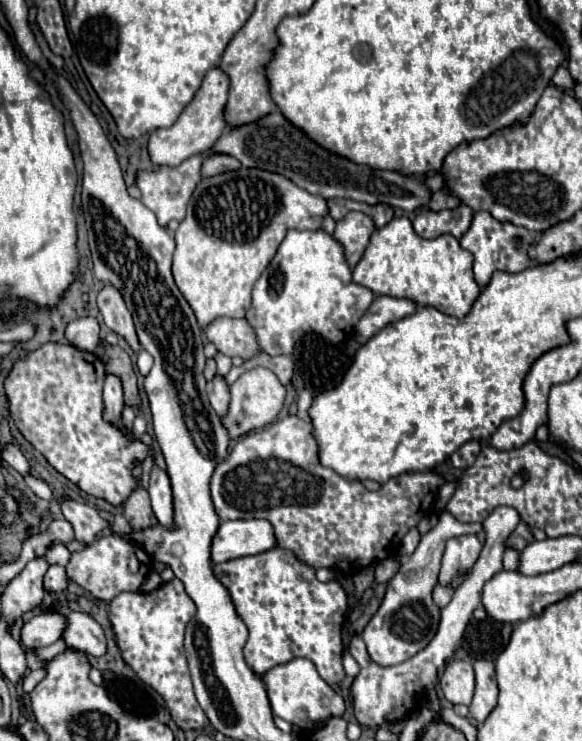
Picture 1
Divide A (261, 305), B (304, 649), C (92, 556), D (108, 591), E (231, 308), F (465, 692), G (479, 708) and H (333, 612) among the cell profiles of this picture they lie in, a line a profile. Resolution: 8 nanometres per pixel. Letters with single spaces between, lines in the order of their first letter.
A
B H
C D
E
F
G

